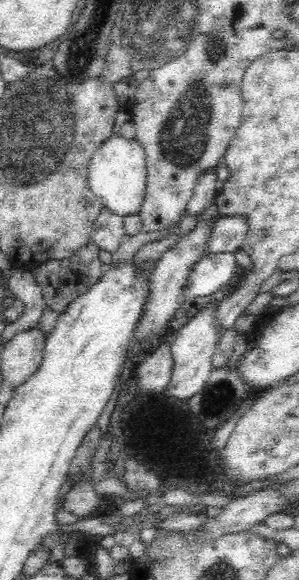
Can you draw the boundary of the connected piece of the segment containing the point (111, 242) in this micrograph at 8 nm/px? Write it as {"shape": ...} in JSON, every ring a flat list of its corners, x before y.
{"shape":[[105,207,97,219,92,241,98,245,99,249,113,252,122,243,124,235,126,233,124,231,123,217,114,215]]}

